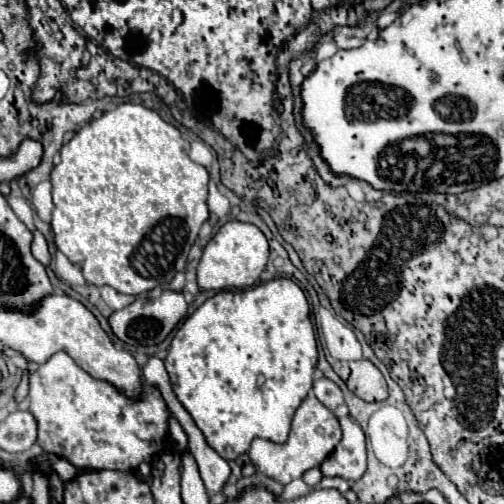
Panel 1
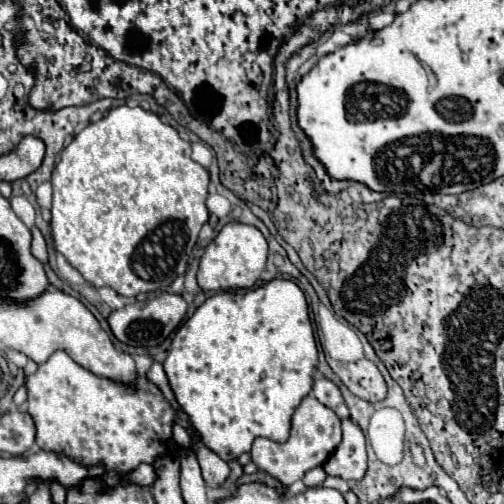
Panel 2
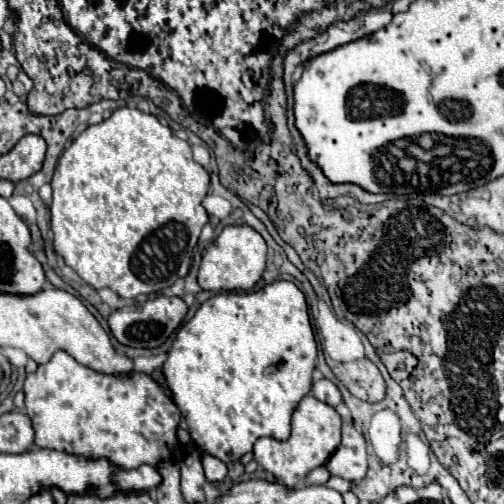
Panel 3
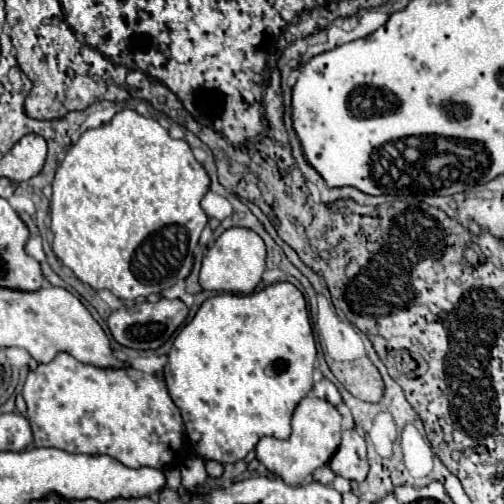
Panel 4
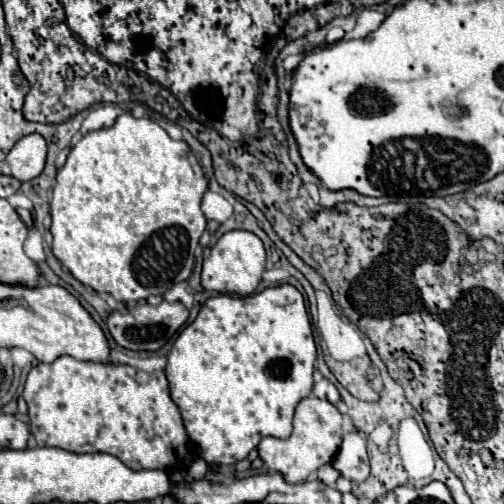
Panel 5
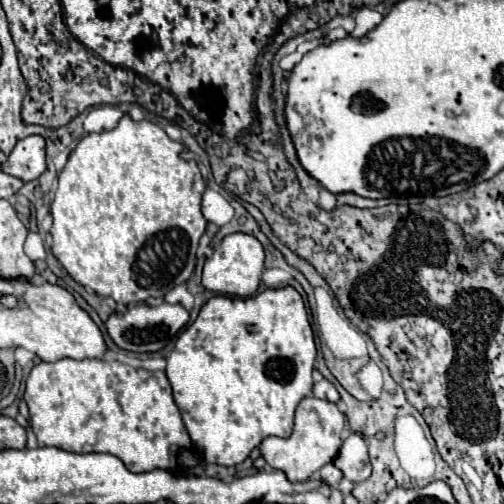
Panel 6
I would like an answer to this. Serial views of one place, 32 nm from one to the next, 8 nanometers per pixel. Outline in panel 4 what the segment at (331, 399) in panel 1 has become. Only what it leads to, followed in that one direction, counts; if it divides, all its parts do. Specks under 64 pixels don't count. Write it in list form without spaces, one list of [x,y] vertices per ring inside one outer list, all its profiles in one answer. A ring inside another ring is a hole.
[[[322,378],[320,382],[316,382],[316,384],[314,384],[312,394],[314,394],[314,396],[318,396],[318,398],[322,398],[322,400],[328,400],[328,402],[330,402],[330,404],[334,404],[334,406],[342,402],[342,396],[340,396],[338,388],[336,388],[330,380],[326,380],[326,378]]]

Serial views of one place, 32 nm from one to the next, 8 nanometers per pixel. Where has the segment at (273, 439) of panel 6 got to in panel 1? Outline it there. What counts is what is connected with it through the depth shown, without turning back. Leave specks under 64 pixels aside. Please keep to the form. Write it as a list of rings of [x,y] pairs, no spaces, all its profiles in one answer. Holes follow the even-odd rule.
[[[310,392],[302,400],[300,408],[292,418],[292,430],[288,440],[284,444],[276,444],[264,438],[254,438],[248,456],[262,474],[278,480],[280,484],[288,484],[296,478],[302,478],[306,470],[320,466],[332,454],[332,448],[336,448],[336,444],[340,442],[340,436],[342,436],[340,422],[334,416],[334,412],[328,410],[324,404],[320,404],[318,398]]]

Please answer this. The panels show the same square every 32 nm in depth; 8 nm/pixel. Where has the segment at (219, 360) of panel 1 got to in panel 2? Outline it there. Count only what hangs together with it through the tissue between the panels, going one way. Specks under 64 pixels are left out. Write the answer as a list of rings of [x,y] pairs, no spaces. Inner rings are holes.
[[[276,278],[256,290],[220,292],[208,298],[176,332],[168,358],[164,360],[164,372],[176,402],[188,416],[200,442],[224,462],[232,462],[240,454],[250,452],[258,436],[276,442],[288,440],[290,418],[300,400],[312,390],[316,362],[316,340],[304,292],[292,280]]]

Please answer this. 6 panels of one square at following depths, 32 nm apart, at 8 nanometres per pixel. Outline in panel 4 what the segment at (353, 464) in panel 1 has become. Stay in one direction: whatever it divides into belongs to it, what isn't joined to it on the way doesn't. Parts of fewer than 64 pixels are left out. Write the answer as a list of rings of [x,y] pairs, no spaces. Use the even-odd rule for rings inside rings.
[[[344,430],[342,444],[328,464],[338,476],[344,476],[352,482],[362,482],[368,476],[368,458],[366,458],[366,440],[358,430]]]

